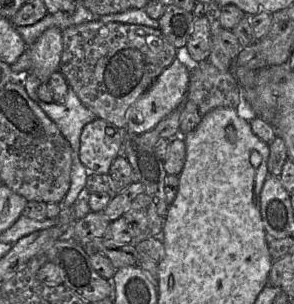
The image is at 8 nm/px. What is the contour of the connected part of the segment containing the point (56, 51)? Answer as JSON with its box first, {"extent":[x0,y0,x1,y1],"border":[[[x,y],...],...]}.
{"extent":[28,27,63,83],"border":[[[50,27],[32,44],[30,50],[31,68],[28,73],[35,75],[42,83],[60,70],[63,51],[63,31]]]}

